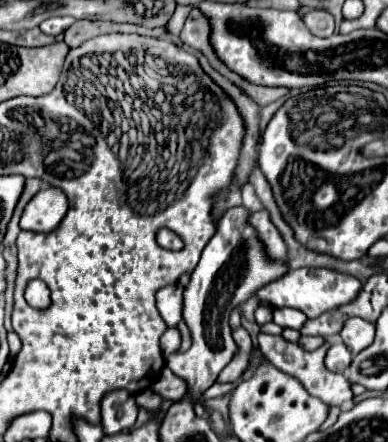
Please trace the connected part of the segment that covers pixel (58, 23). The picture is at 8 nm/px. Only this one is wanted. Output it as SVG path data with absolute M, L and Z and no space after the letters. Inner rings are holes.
M54 17L54 19L46 19L46 21L40 25L40 29L42 29L42 33L56 37L56 35L64 33L66 27L70 27L72 23L74 23L72 17Z

